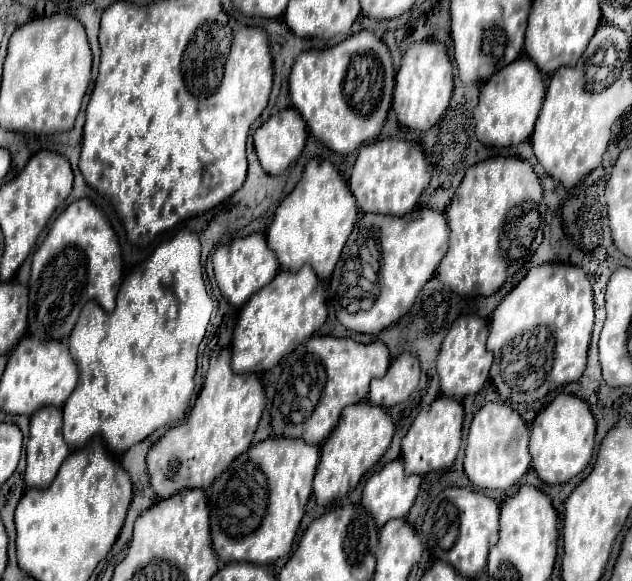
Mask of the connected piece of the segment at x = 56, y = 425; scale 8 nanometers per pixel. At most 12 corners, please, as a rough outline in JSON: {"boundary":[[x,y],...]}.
{"boundary":[[62,409],[30,419],[26,487],[46,487],[70,449]]}

